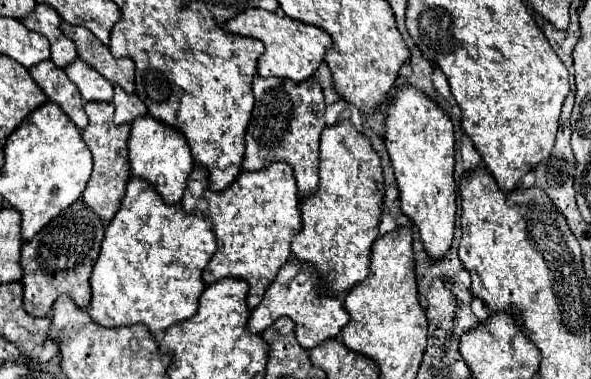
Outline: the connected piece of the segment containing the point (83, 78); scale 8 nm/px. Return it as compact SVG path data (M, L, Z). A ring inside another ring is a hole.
M77 58L73 64L65 68L65 74L75 82L85 102L111 102L113 100L113 86L89 64Z

